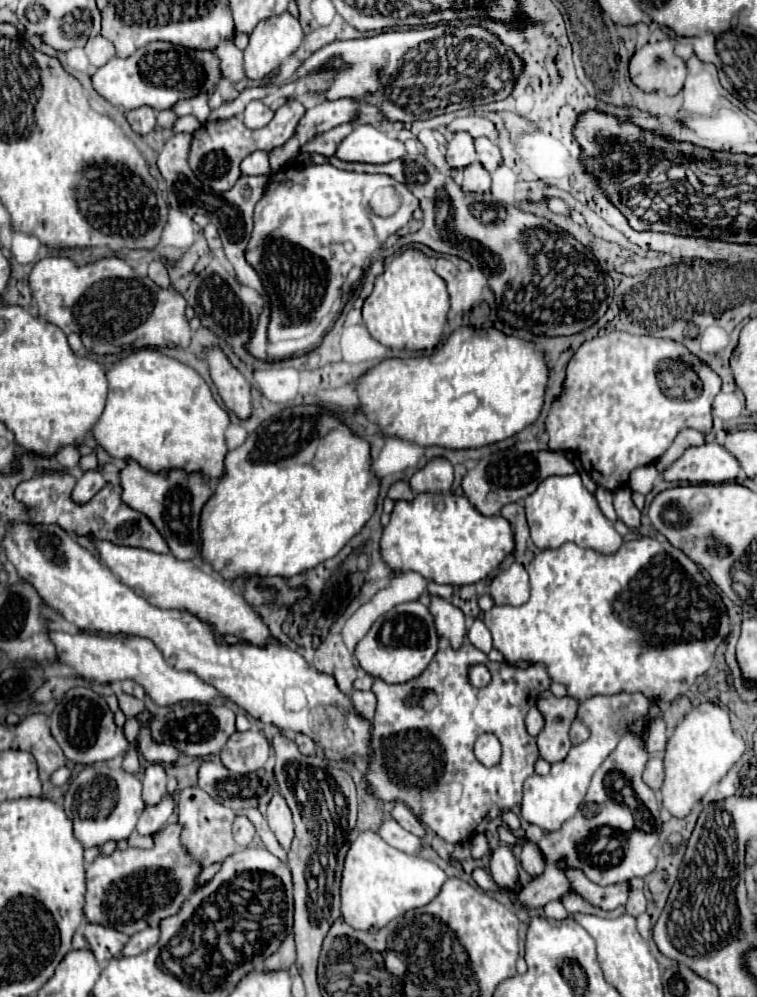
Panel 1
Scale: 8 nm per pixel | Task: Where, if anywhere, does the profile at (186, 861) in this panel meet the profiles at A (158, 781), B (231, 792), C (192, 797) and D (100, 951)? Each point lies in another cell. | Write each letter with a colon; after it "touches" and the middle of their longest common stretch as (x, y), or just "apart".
A: apart
B: apart
C: touches (185, 845)
D: touches (110, 927)

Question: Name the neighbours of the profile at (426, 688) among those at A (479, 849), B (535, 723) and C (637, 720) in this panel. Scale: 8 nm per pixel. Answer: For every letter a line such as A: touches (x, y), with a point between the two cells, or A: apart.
A: touches (475, 834)
B: touches (525, 725)
C: touches (522, 787)

